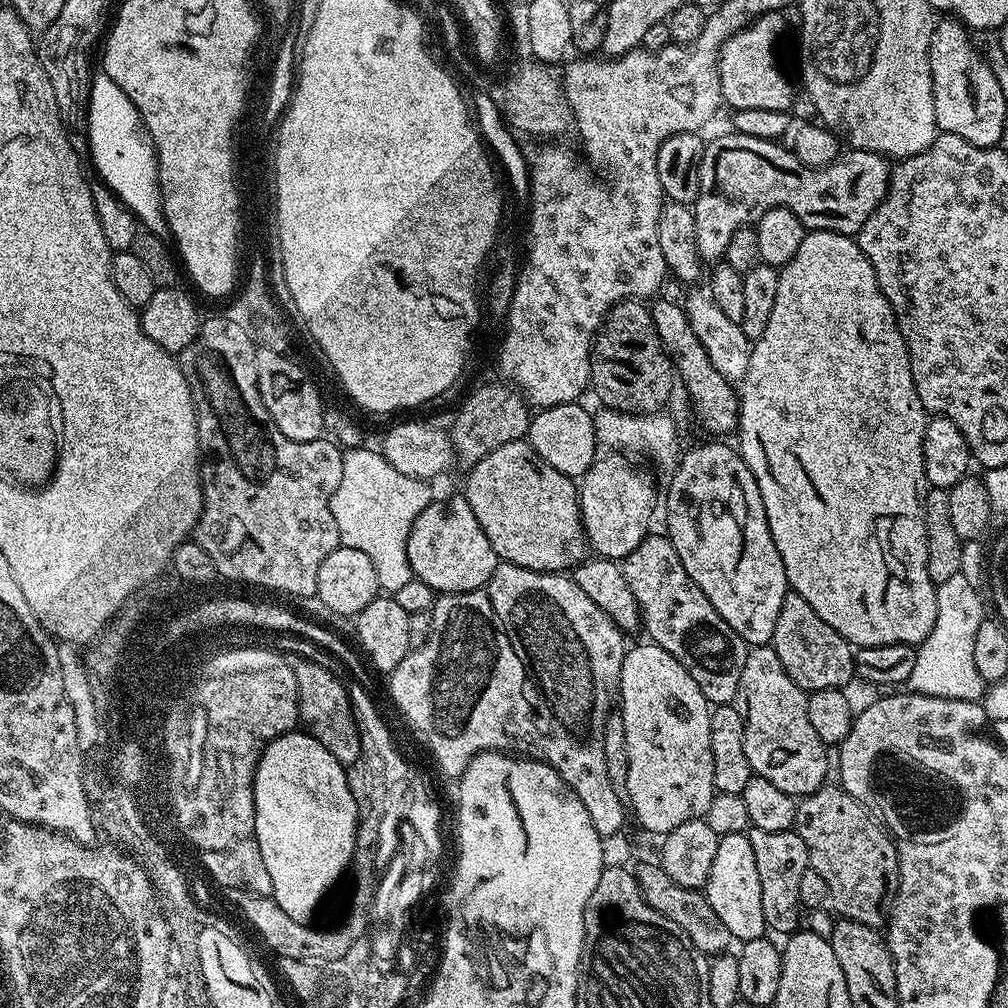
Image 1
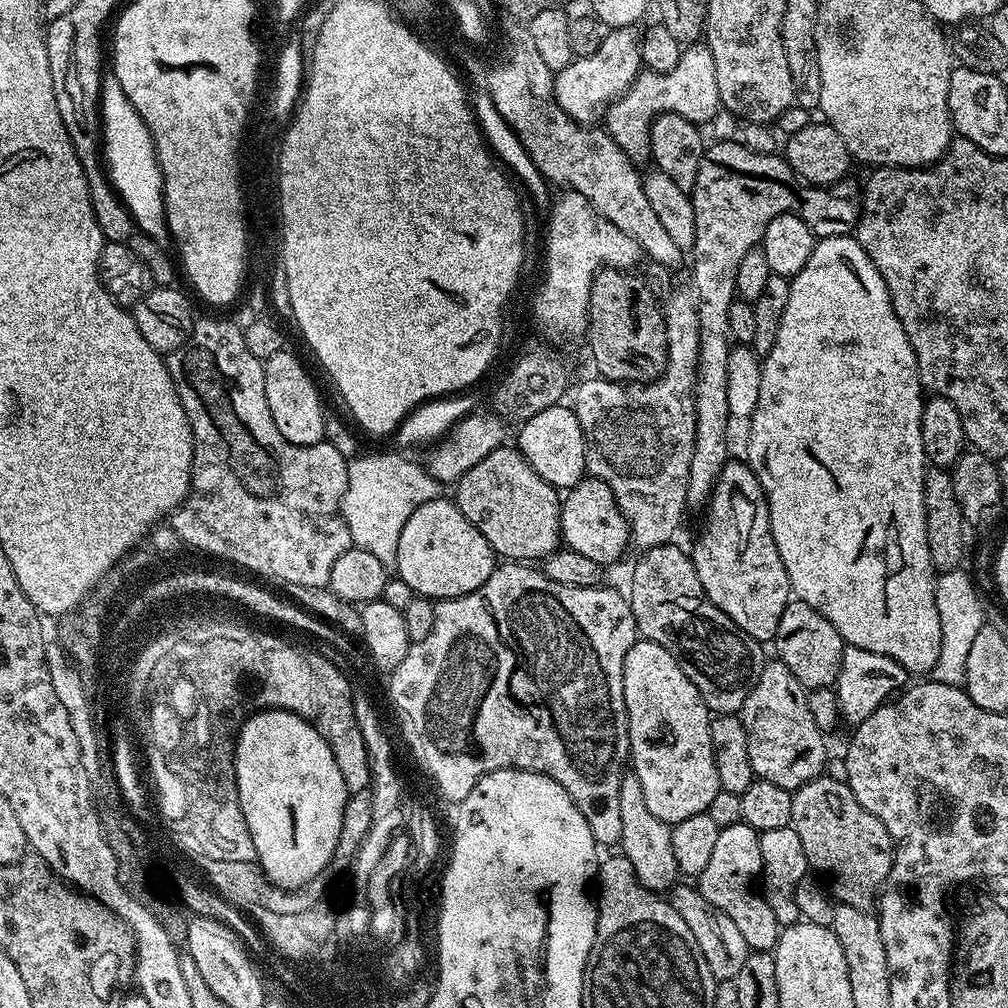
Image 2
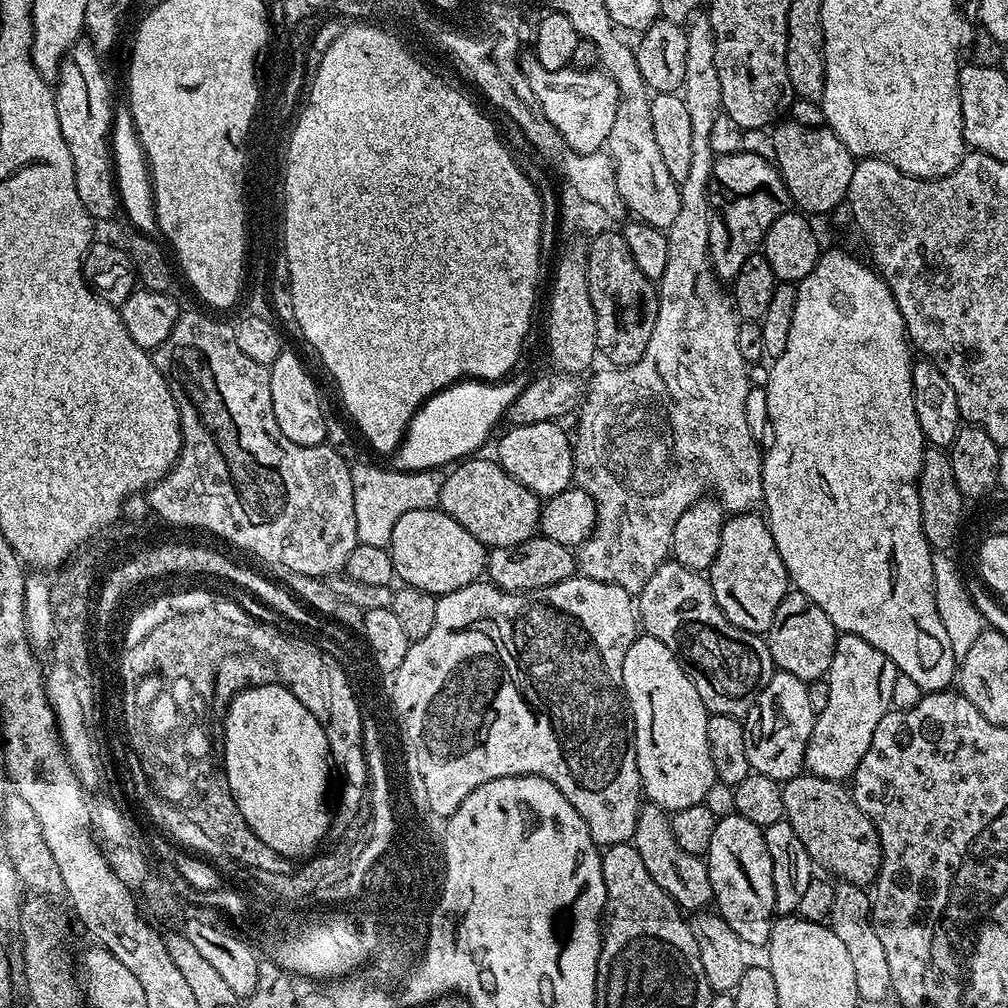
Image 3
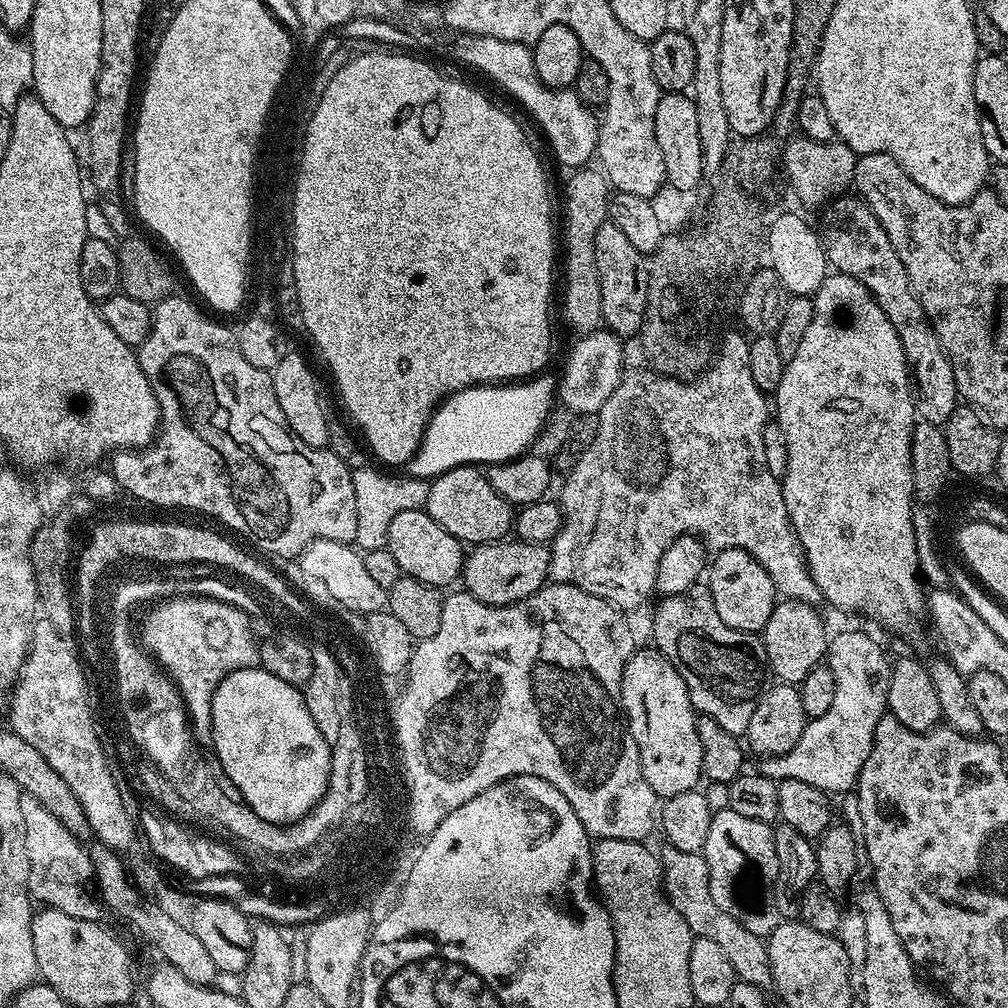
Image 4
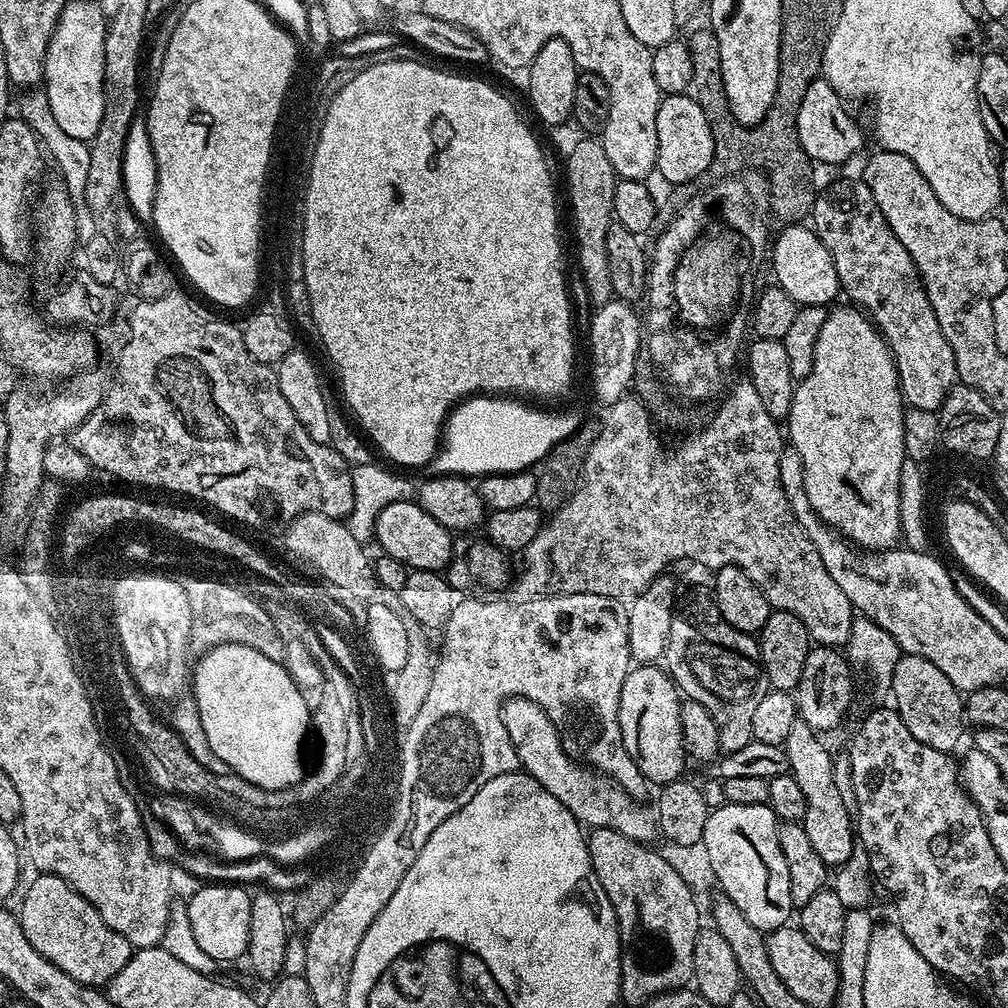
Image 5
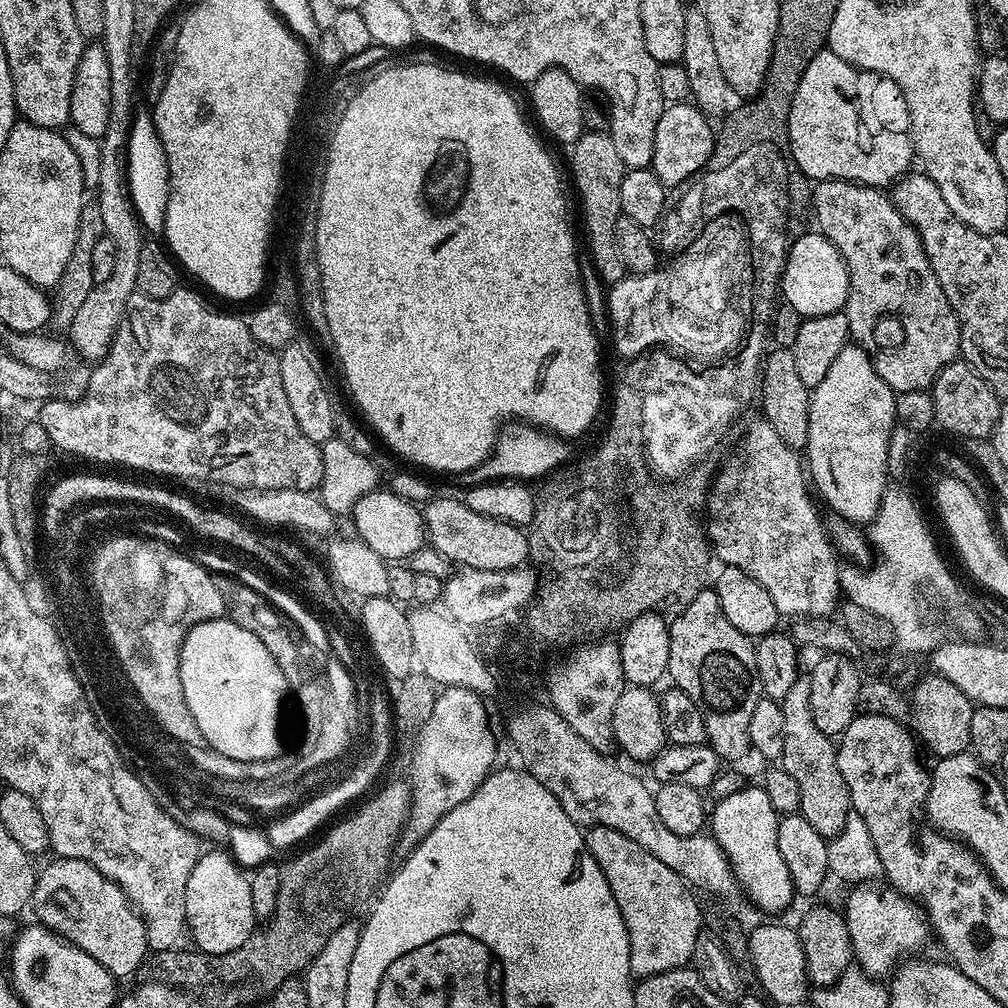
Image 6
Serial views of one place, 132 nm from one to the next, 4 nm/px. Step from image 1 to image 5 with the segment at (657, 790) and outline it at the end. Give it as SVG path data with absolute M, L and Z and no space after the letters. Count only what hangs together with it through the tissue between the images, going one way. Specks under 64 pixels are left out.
M656 664L633 667L626 682L622 682L622 694L618 702L622 742L649 785L663 786L685 775L686 753L680 722L681 699L675 680L663 667Z

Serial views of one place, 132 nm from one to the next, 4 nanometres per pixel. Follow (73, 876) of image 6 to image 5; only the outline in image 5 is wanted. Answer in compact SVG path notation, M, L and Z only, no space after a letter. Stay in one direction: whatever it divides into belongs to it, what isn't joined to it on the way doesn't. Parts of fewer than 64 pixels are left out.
M36 874L33 877L18 907L22 934L30 938L30 946L79 984L107 985L114 974L126 966L134 951L132 945L122 934L110 930L110 926L102 922L102 914L98 914L98 910L65 880L54 874Z

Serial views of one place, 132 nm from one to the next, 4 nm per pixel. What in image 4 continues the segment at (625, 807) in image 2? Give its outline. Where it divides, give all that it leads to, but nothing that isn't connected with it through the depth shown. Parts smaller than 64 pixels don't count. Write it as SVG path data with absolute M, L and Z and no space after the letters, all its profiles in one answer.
M671 846L665 849L665 852L659 853L664 893L674 910L682 914L686 926L690 926L693 937L710 938L710 942L720 947L730 961L730 966L734 966L737 980L750 982L750 986L758 986L765 990L771 989L772 971L767 943L761 937L750 934L750 930L746 930L742 922L730 918L730 914L723 912L718 902L714 902L710 894L710 874L703 855Z

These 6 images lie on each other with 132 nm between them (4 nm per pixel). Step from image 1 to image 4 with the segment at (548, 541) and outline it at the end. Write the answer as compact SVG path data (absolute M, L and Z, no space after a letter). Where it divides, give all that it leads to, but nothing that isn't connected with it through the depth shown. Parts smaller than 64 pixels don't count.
M462 464L450 470L446 470L440 476L429 483L428 497L424 503L423 511L427 512L446 534L454 534L454 538L465 546L475 546L478 544L491 544L494 540L505 539L514 528L514 508L508 503L494 486L490 486L487 475L479 467Z

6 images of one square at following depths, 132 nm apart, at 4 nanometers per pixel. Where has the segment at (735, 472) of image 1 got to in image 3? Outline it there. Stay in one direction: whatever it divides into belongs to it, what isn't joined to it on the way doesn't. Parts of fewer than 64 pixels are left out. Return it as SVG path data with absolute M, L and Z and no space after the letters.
M755 511L732 514L724 521L722 542L718 546L718 554L714 558L712 567L707 573L708 581L712 584L712 593L716 604L738 626L747 632L757 634L767 633L770 622L774 622L774 614L790 591L788 571L782 562L782 554L774 546L774 538L763 515L756 516Z

